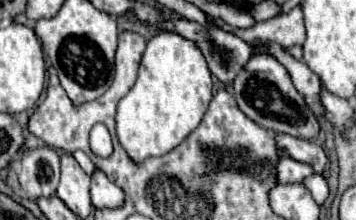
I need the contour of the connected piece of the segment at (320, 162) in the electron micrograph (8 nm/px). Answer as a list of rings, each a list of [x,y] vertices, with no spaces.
[[[276,133],[274,139],[276,139],[278,149],[282,149],[286,155],[290,155],[292,159],[296,159],[300,163],[310,165],[320,175],[324,173],[328,159],[326,159],[326,153],[322,147],[318,147],[316,143],[312,143],[308,139],[298,139],[298,137],[292,137],[286,133]]]

